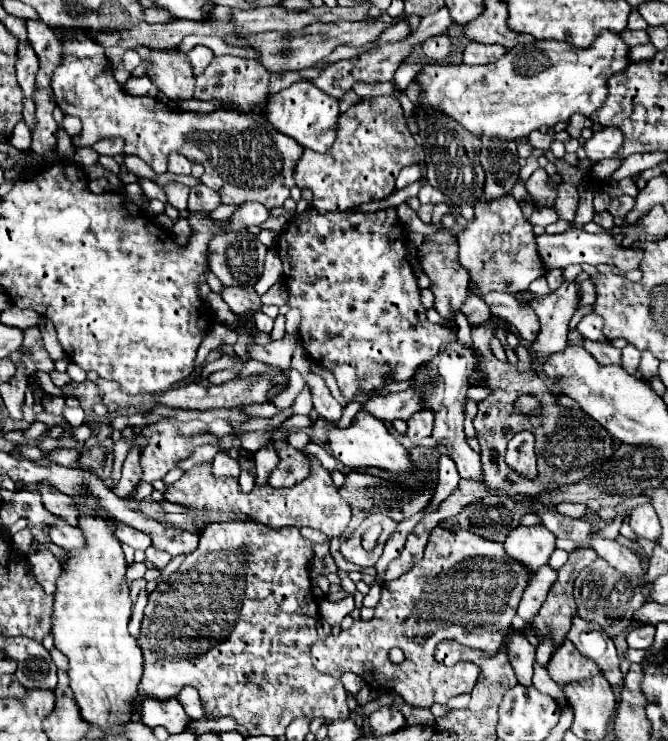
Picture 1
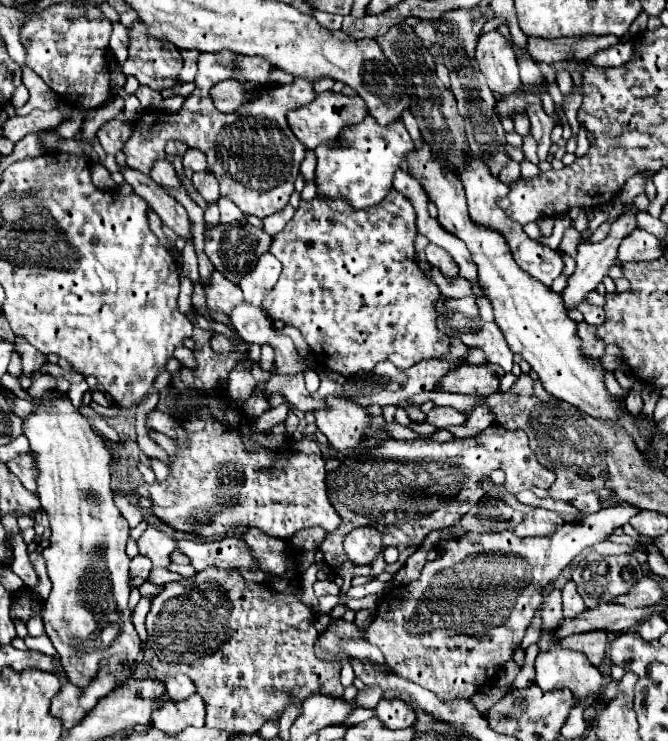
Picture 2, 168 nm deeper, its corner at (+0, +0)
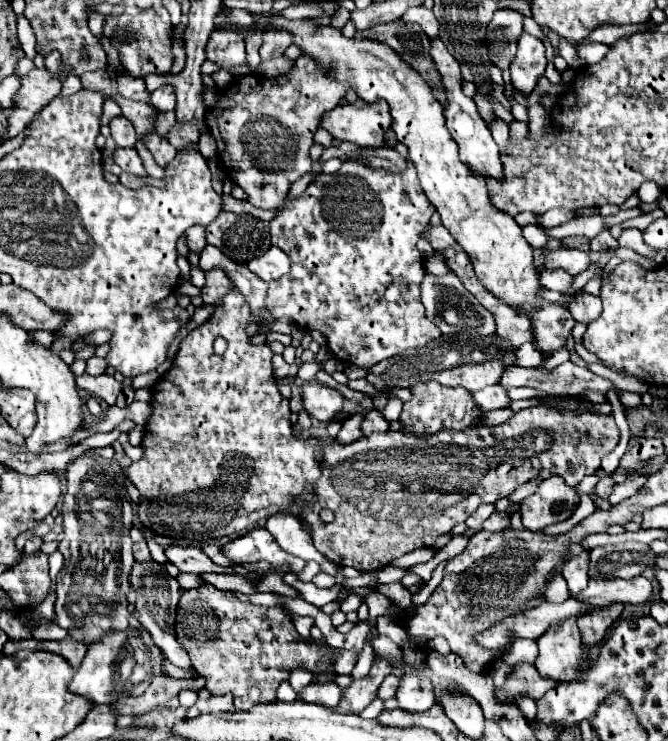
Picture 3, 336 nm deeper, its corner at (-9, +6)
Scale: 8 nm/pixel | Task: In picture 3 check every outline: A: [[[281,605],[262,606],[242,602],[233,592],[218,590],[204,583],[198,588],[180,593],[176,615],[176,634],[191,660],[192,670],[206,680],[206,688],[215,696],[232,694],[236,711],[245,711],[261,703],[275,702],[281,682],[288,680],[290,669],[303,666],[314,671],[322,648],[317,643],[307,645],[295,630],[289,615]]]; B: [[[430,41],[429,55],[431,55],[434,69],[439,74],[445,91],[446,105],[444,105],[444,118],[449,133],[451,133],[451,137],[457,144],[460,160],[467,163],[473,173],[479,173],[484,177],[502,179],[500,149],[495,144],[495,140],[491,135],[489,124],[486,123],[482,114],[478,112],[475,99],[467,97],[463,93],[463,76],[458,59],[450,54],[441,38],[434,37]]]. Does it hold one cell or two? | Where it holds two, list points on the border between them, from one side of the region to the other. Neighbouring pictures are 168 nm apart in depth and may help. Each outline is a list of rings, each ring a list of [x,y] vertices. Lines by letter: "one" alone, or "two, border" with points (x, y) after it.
A: one
B: one

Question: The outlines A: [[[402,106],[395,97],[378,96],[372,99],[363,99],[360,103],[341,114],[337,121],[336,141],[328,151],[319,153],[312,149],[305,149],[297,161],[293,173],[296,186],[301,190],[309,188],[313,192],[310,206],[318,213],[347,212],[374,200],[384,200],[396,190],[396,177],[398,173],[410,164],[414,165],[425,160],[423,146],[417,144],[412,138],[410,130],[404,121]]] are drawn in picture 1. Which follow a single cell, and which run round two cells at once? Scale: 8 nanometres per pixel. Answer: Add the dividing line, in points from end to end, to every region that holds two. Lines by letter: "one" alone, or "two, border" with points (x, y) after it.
A: one

